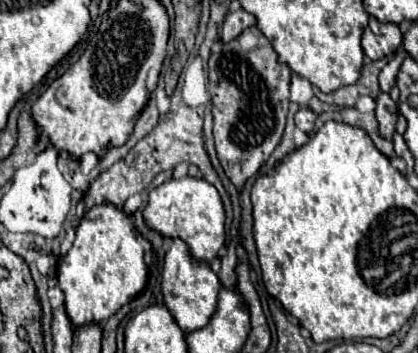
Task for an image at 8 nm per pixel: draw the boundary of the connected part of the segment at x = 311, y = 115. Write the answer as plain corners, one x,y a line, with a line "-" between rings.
302,107
298,113
296,113
296,127
300,127
302,131
310,133
312,127
314,127
314,121
316,121
316,113
308,107

